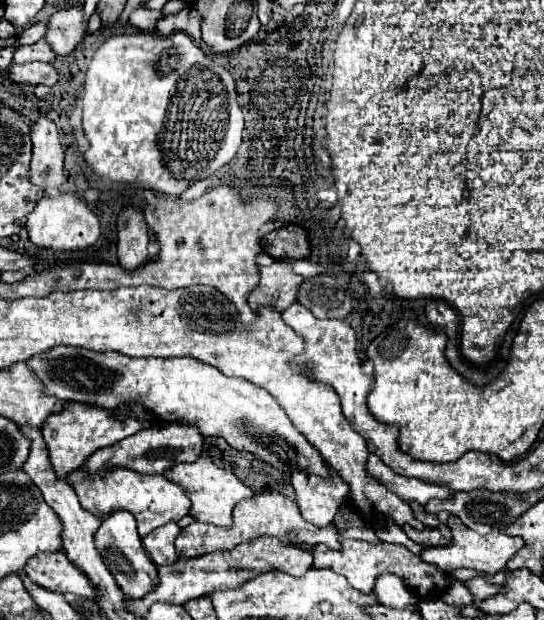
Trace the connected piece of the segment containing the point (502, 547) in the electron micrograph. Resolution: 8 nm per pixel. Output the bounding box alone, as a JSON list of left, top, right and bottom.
[422,515,524,575]

